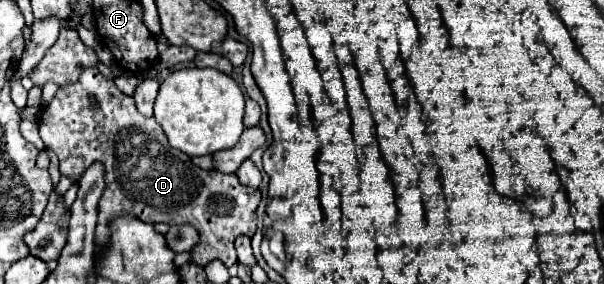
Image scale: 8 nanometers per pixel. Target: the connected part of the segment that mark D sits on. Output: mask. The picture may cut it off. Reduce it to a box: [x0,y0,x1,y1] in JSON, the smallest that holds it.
[39,67,261,267]

